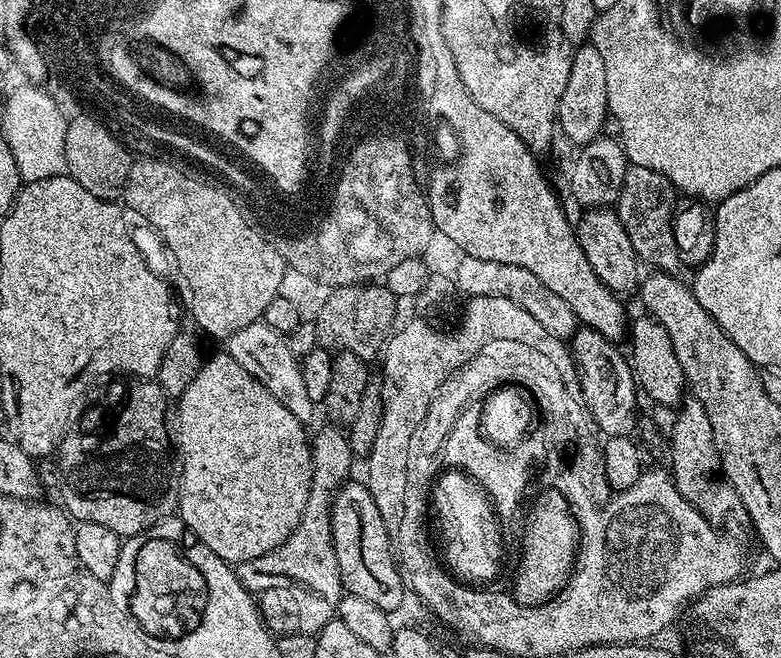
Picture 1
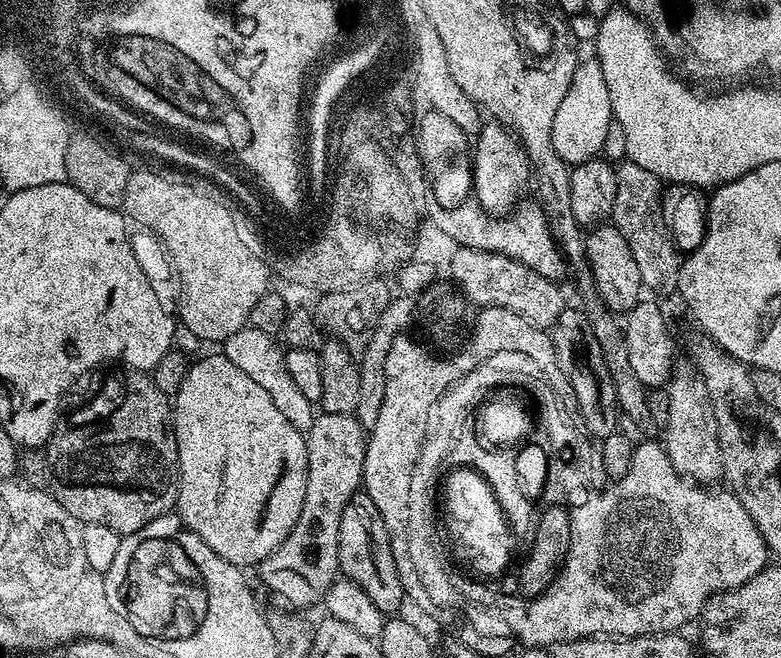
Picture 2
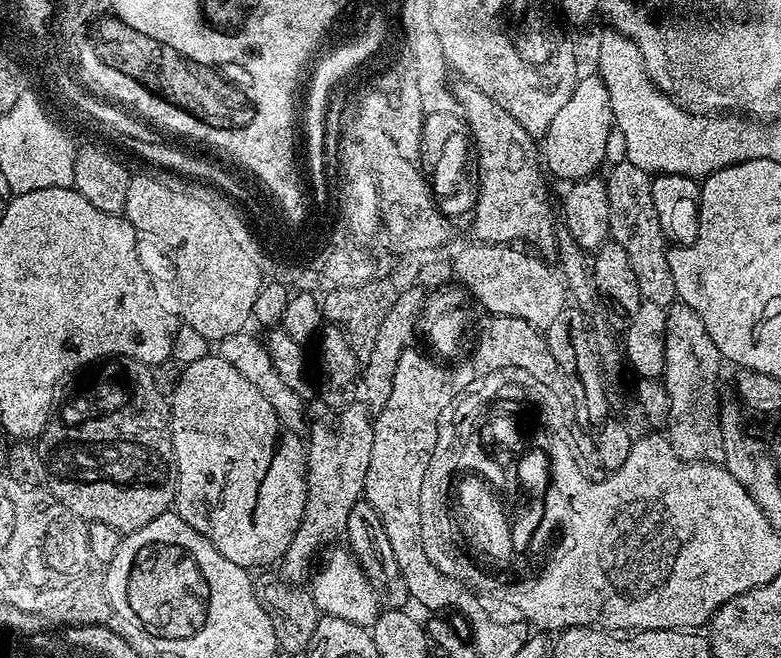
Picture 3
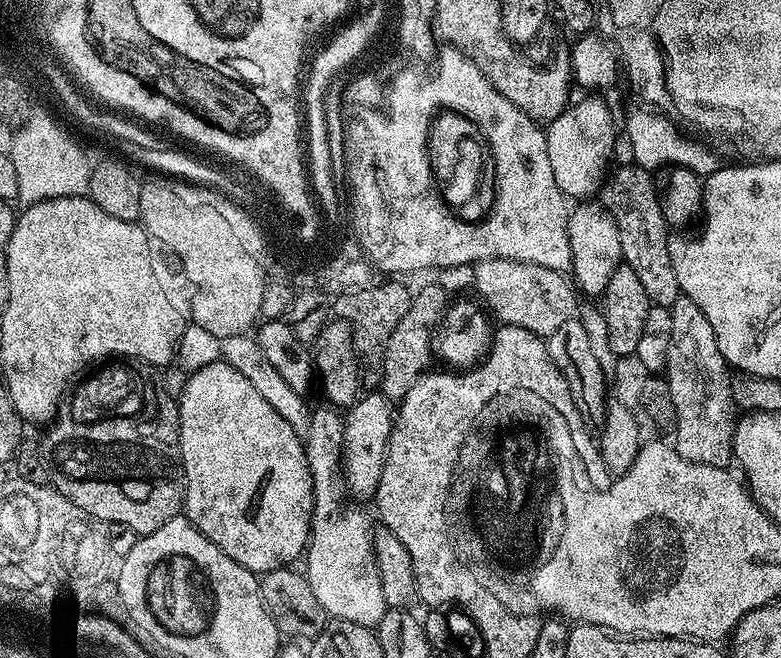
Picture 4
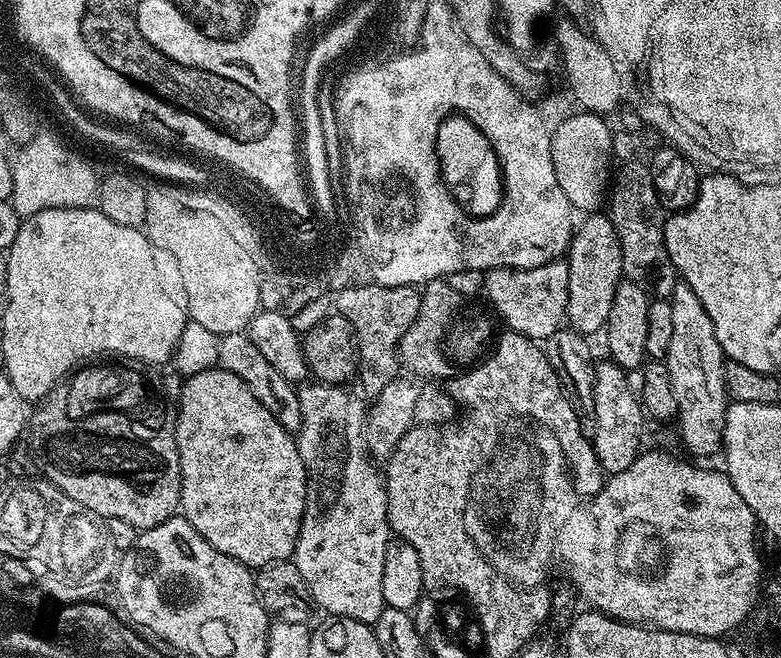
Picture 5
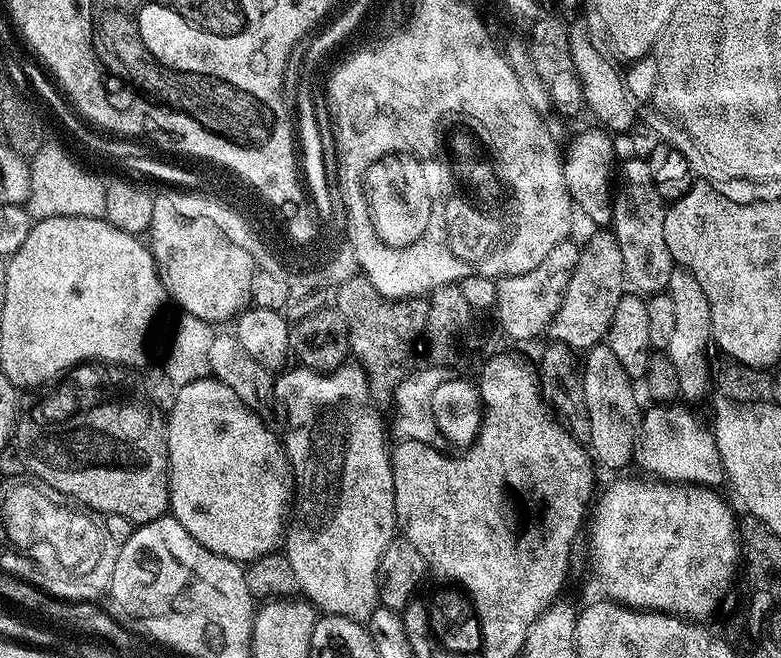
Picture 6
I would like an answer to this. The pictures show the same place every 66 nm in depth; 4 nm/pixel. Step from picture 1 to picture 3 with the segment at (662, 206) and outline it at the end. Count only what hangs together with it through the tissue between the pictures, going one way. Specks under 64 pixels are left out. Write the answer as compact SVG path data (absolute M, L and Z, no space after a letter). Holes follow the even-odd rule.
M627 162L613 166L612 173L606 176L610 198L610 236L615 244L626 250L634 274L638 274L638 290L641 297L667 309L677 303L678 297L674 286L674 274L670 274L668 261L670 244L658 222L658 210L654 210L652 182L653 177L638 170L638 166Z

